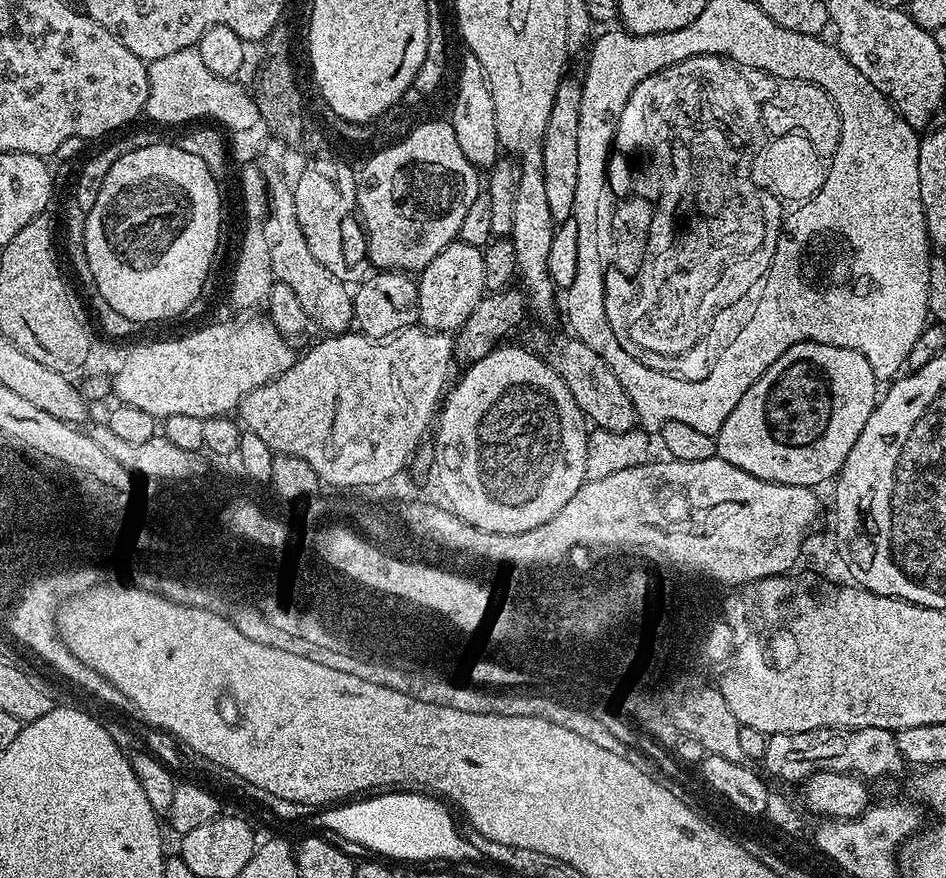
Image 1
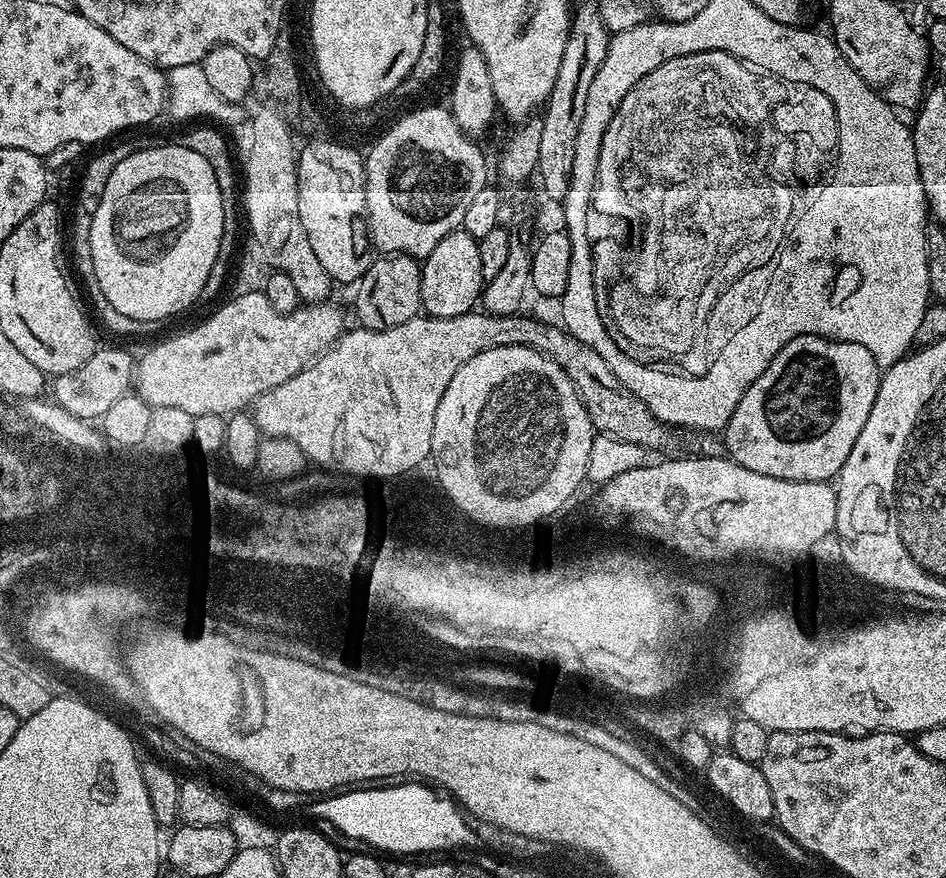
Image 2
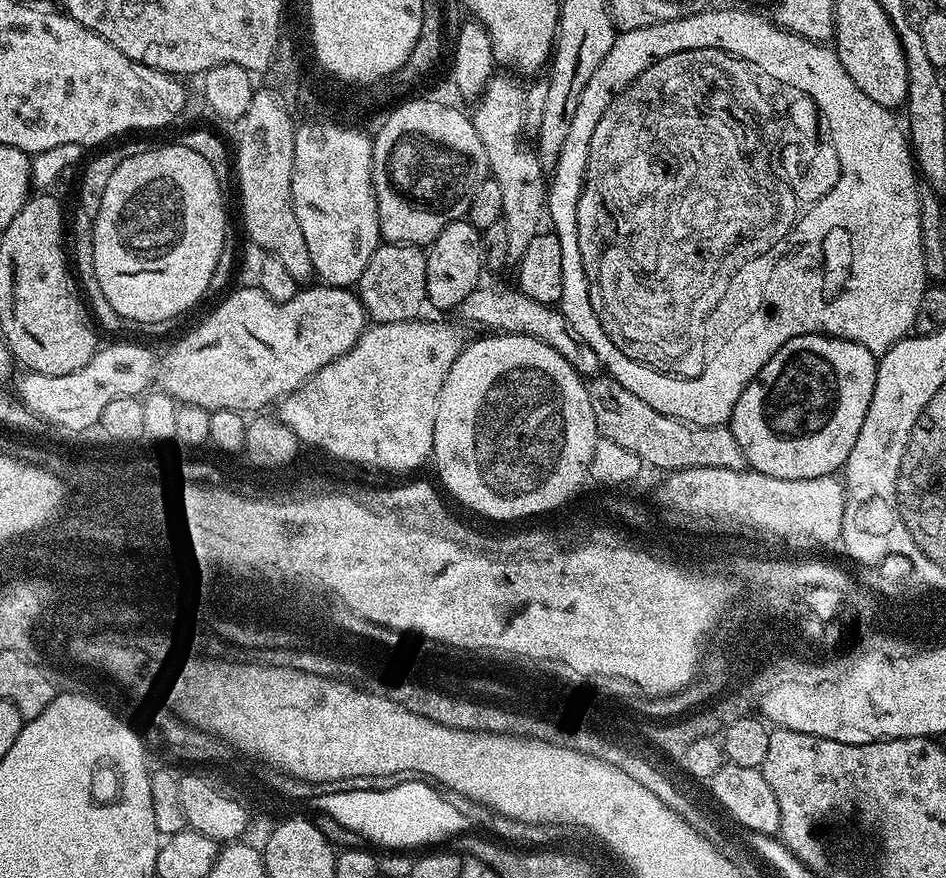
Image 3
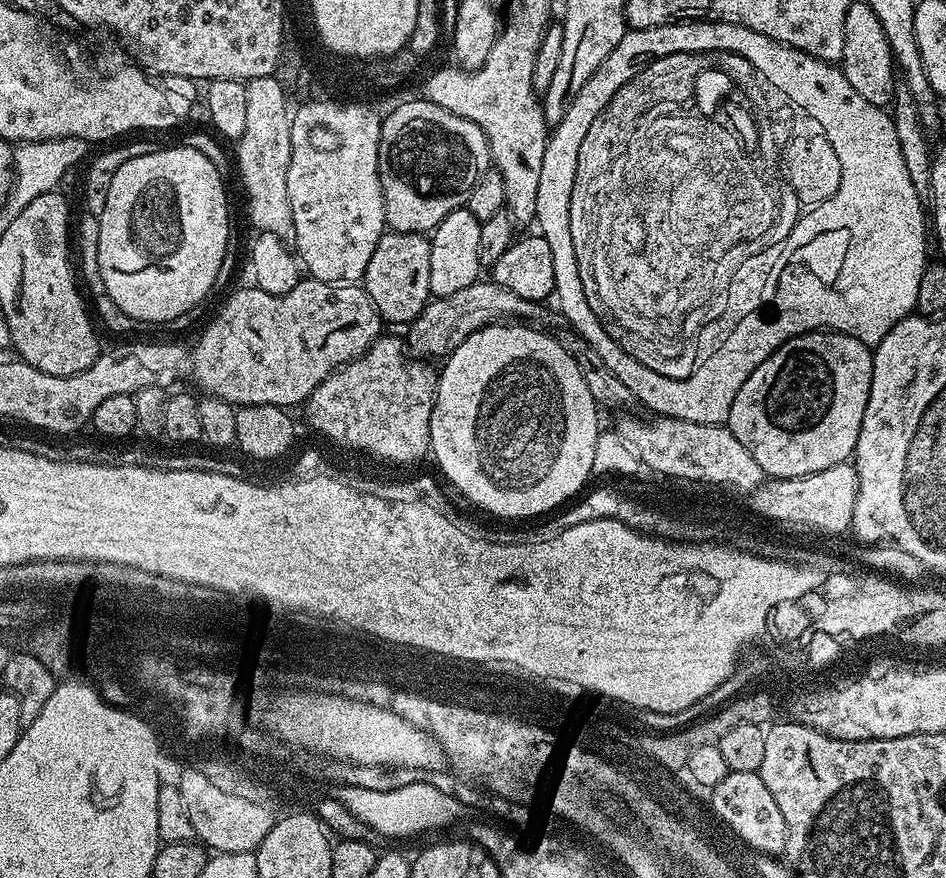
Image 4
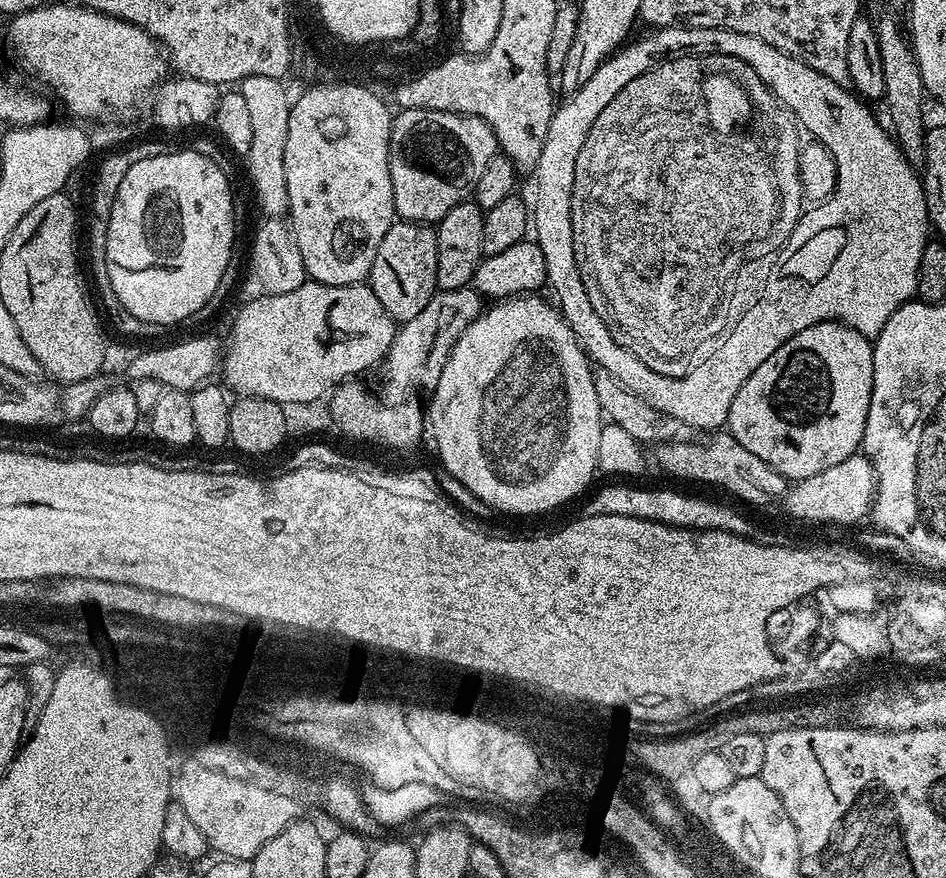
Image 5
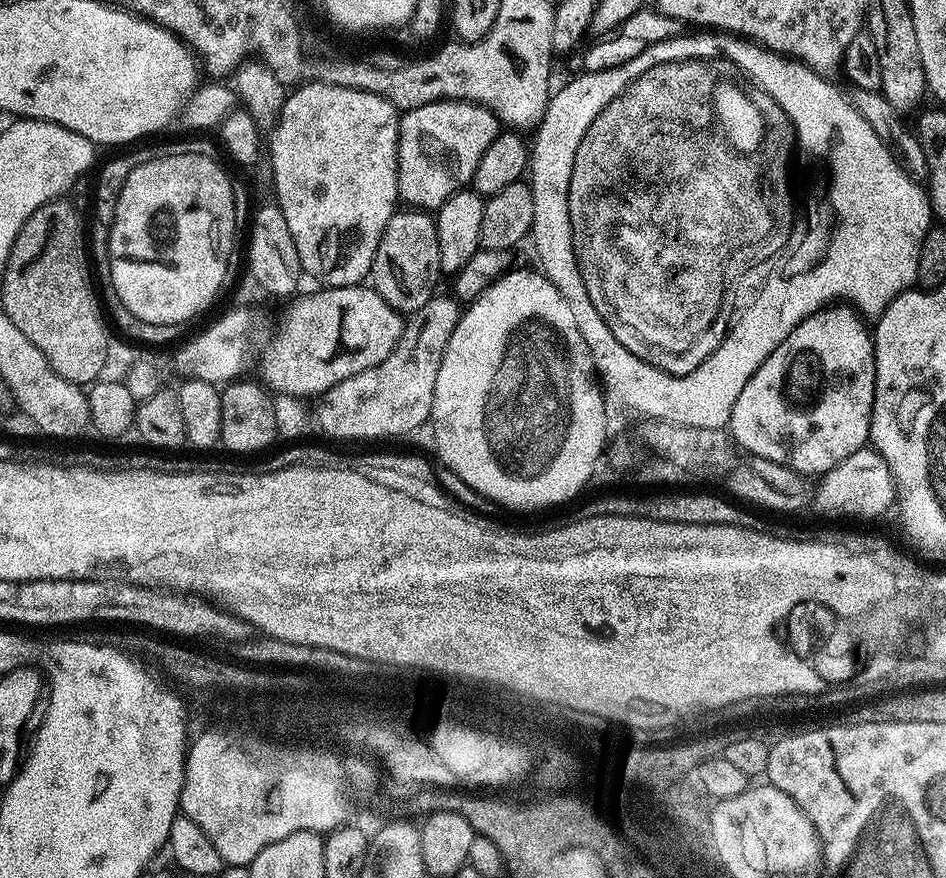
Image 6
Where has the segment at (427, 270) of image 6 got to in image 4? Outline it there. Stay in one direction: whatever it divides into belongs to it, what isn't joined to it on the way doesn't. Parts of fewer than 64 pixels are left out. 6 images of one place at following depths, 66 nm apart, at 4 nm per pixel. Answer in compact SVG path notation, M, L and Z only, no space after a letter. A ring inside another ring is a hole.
M385 231L364 271L362 287L380 311L381 321L411 325L417 314L428 304L430 290L431 239L422 232Z

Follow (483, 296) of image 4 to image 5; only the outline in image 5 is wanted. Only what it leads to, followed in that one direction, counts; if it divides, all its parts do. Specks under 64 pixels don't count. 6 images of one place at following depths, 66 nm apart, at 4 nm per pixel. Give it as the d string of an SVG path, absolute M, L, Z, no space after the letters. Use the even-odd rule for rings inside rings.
M455 288L454 290L437 290L430 302L422 306L414 318L403 321L396 329L396 337L390 346L382 369L400 388L428 388L435 390L438 378L466 326L480 317L486 307L485 301L475 288Z

